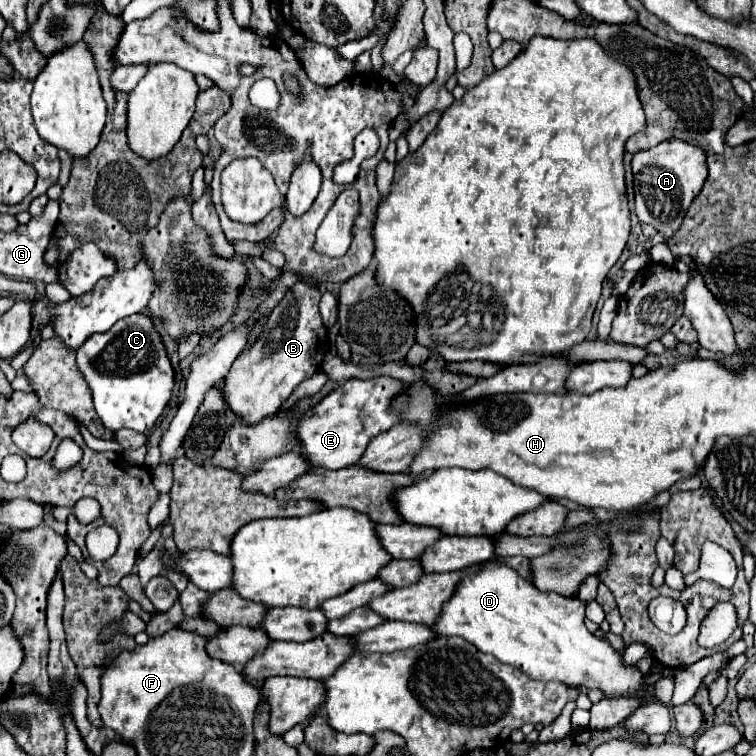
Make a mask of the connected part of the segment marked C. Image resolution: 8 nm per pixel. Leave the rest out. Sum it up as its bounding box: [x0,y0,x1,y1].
[77,312,175,434]

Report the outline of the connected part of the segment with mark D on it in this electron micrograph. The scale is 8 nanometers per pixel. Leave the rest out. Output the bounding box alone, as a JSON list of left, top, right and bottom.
[433,564,655,704]

